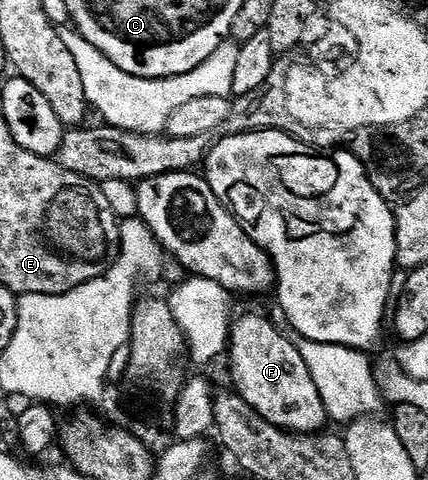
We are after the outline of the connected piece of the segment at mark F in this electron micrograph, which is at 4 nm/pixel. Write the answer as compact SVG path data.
M238 314L229 329L228 359L229 371L233 374L232 390L243 397L243 401L247 401L263 421L280 431L288 431L290 435L316 435L326 430L323 397L319 397L319 389L315 389L315 381L311 381L311 369L307 369L296 342L292 338L289 340L271 320L261 315Z

